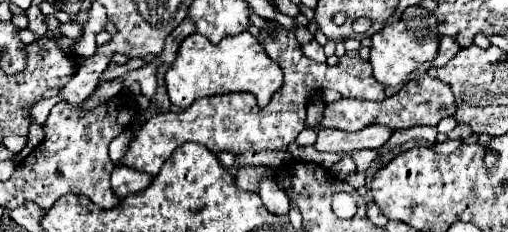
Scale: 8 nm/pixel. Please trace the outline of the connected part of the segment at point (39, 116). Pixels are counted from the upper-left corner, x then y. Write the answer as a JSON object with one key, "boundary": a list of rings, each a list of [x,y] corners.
{"boundary":[[[57,95],[55,97],[50,97],[50,99],[42,99],[42,103],[38,103],[34,109],[32,109],[32,115],[34,115],[34,119],[40,123],[40,125],[44,125],[44,121],[46,121],[46,117],[48,117],[48,113],[50,113],[50,109],[62,101],[62,97]]]}

